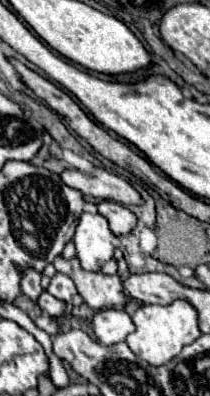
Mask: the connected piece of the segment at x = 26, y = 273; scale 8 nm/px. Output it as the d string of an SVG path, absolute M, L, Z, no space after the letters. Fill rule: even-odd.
M21 268L21 292L29 296L31 300L37 300L37 296L43 292L41 288L41 274L33 268Z

